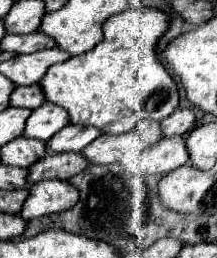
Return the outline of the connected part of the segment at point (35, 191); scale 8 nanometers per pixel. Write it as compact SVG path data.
M41 181L29 187L29 197L25 199L25 205L21 209L21 217L25 221L41 217L41 215L51 215L51 213L61 213L69 209L69 205L75 205L79 199L79 193L73 185L67 181Z

